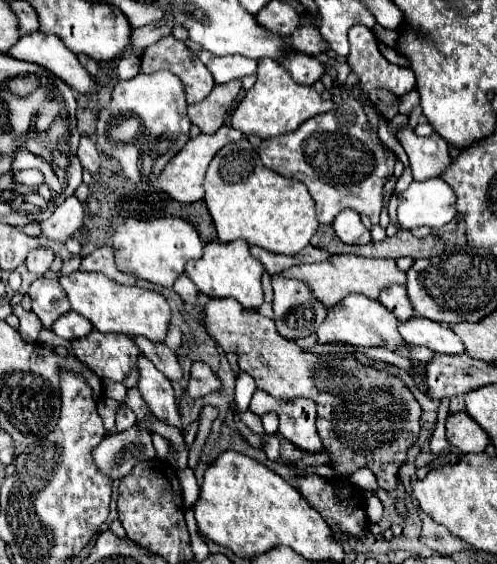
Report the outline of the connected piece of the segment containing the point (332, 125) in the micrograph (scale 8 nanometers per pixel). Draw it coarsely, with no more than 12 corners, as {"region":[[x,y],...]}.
{"region":[[356,99],[262,141],[266,167],[304,183],[320,223],[378,225],[396,157]]}

